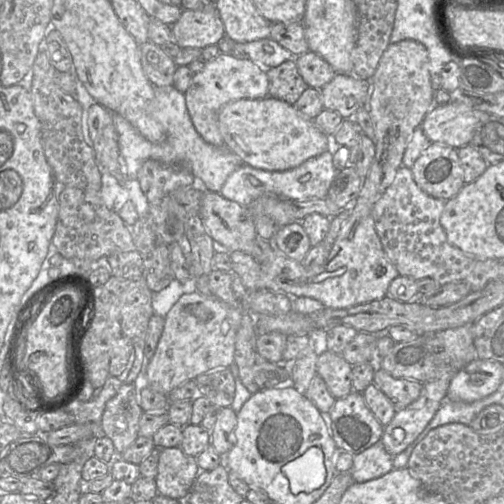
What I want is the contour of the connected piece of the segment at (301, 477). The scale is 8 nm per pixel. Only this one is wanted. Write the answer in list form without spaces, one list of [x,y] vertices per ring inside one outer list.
[[[310,447],[302,456],[282,467],[289,480],[291,493],[311,493],[320,488],[326,479],[324,453],[320,447]]]

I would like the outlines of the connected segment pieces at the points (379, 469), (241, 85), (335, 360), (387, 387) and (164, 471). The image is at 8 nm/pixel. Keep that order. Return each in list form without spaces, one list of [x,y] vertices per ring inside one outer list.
[[[378,441],[354,455],[350,474],[355,483],[364,483],[382,477],[393,469],[393,456],[385,450],[383,443]]]
[[[221,53],[215,59],[206,61],[204,68],[194,74],[185,93],[185,101],[190,119],[203,140],[215,147],[224,147],[218,125],[218,115],[222,107],[240,99],[263,99],[268,96],[267,70],[251,59],[238,59]]]
[[[324,350],[318,355],[317,375],[325,381],[329,392],[336,400],[353,391],[352,367],[341,354]]]
[[[379,367],[376,368],[373,384],[389,398],[396,412],[417,400],[423,388],[423,384],[418,381],[394,378]]]
[[[181,447],[161,448],[155,478],[158,495],[185,501],[199,472],[197,457],[186,455]]]

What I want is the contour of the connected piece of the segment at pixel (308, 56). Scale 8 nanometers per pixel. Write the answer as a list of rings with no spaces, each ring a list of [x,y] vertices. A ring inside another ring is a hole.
[[[308,51],[295,57],[298,71],[309,87],[322,89],[337,74],[320,55]]]

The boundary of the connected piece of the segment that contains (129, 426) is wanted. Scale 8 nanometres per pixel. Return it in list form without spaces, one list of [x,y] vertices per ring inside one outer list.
[[[134,384],[123,385],[106,403],[101,433],[113,442],[116,457],[122,455],[138,438],[143,412],[137,401]]]

